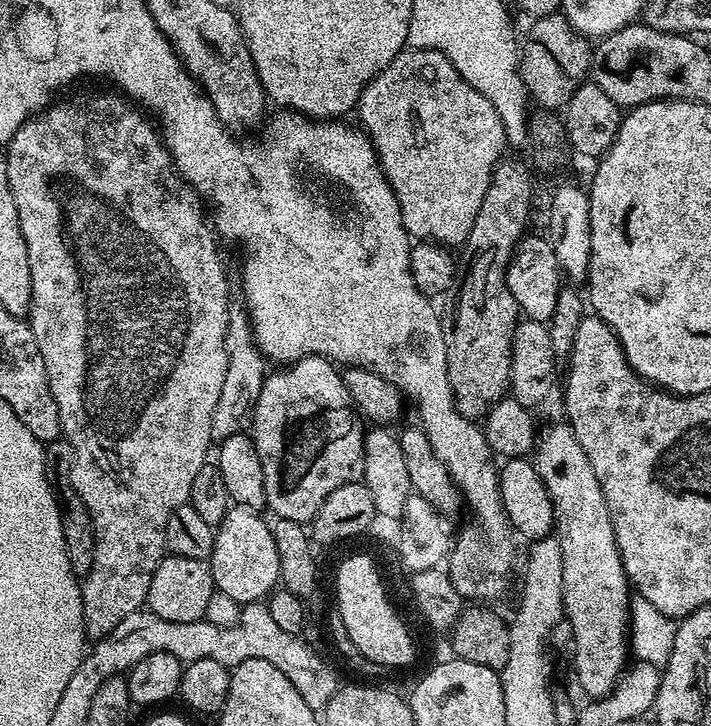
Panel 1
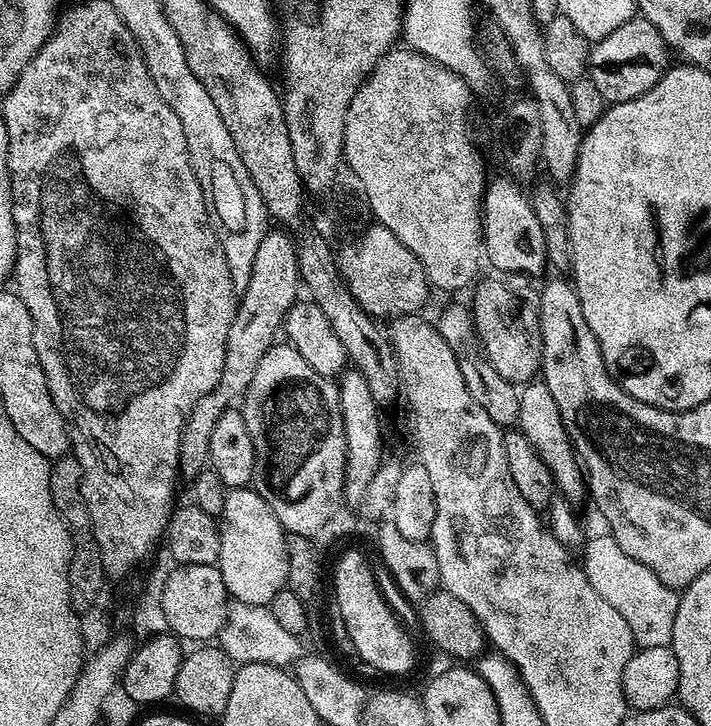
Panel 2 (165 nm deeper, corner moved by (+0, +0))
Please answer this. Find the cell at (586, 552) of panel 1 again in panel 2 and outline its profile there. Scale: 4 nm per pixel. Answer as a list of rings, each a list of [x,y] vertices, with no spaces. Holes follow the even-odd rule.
[[[540,378],[529,380],[519,389],[519,394],[518,431],[530,442],[530,446],[534,446],[534,450],[538,450],[538,458],[546,462],[557,493],[573,502],[579,501],[579,496],[583,497],[586,492],[584,469],[580,466],[571,438],[566,434],[566,426],[562,426],[562,414],[558,414],[558,402],[554,402],[554,397],[550,395],[550,386],[546,386]]]

